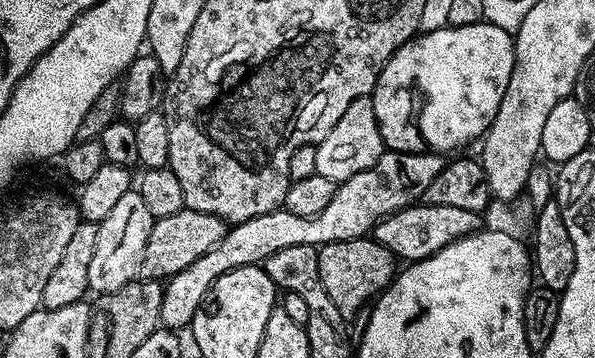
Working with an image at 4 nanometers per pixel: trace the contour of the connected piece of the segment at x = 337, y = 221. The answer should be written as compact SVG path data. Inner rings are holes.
M429 150L416 152L383 151L382 157L368 170L360 170L360 174L352 174L352 178L341 181L332 194L332 202L320 210L320 214L312 214L312 218L300 218L300 214L292 214L286 207L277 208L274 212L260 214L260 218L248 218L244 222L227 227L226 236L204 258L196 258L192 266L184 266L180 274L165 281L160 302L161 323L171 330L185 329L192 322L204 294L228 270L236 270L249 264L261 265L276 250L288 250L288 246L312 246L318 248L332 242L348 242L363 239L373 233L375 224L386 216L398 212L402 208L419 203L424 190L436 174L440 174L443 157Z

